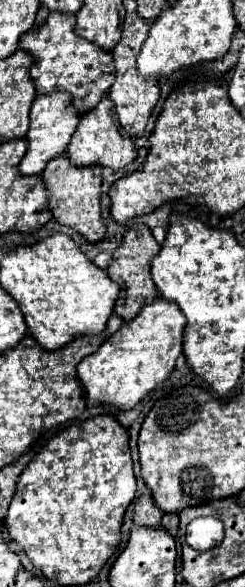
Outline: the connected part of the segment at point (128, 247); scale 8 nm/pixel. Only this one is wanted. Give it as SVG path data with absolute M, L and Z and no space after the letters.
M136 223L126 231L120 249L114 253L114 261L108 267L108 275L112 281L116 281L120 285L120 297L114 305L114 313L120 315L124 321L132 321L144 305L152 303L158 297L154 281L150 277L150 263L158 255L158 251L160 251L160 245L152 237L150 229L142 223Z

